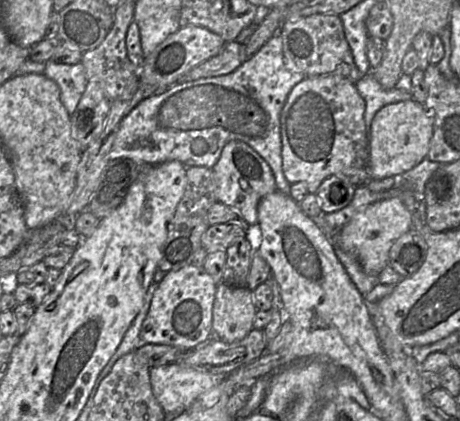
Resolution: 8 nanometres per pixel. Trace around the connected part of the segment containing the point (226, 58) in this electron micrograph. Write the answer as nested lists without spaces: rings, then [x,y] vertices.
[[[236,40],[226,42],[219,54],[191,69],[178,82],[227,75],[249,58],[245,50],[245,43],[239,43]]]

